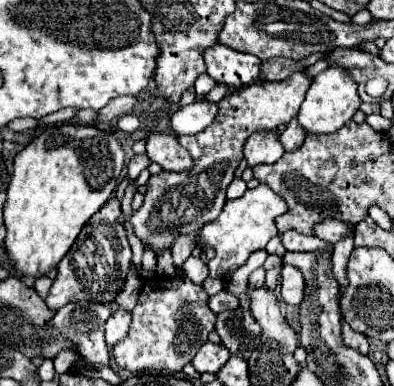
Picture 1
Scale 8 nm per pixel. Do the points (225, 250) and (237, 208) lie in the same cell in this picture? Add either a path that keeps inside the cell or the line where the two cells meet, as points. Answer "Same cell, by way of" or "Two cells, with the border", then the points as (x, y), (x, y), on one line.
Same cell, by way of (235, 229)

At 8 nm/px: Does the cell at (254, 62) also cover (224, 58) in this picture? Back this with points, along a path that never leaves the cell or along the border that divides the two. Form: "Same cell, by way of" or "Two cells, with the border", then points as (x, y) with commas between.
Same cell, by way of (240, 56), (227, 64)

